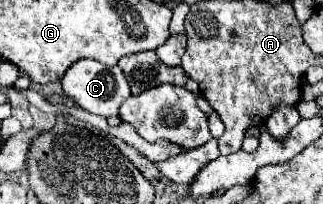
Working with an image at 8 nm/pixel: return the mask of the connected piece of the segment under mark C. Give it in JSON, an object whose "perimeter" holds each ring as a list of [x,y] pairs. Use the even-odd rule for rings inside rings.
{"perimeter":[[[80,59],[74,65],[70,65],[70,69],[60,79],[60,83],[62,83],[62,91],[66,97],[70,97],[84,111],[100,115],[100,117],[118,115],[120,103],[130,97],[130,87],[128,87],[128,81],[126,81],[124,73],[120,71],[120,67],[116,67],[116,65],[106,67],[94,59]]]}

